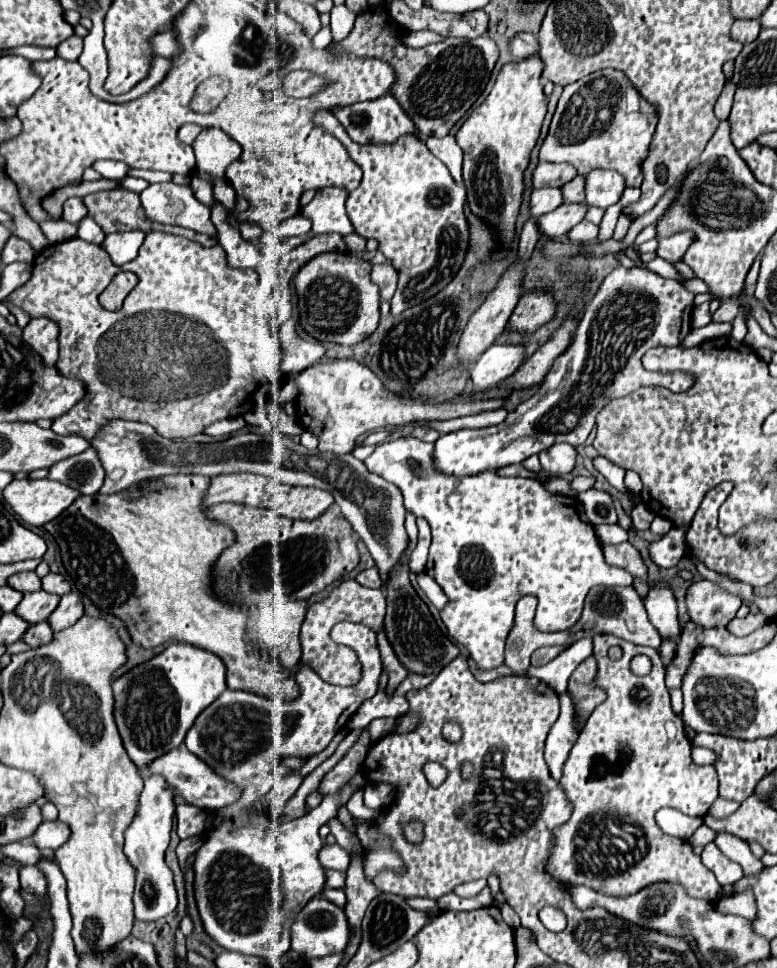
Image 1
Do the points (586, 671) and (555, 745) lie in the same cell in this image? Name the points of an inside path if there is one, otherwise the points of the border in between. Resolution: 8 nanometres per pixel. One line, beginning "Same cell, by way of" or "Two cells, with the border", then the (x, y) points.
Two cells, with the border (567, 691), (570, 693), (570, 696), (572, 697), (572, 702), (575, 708), (575, 723), (577, 729), (580, 730)

